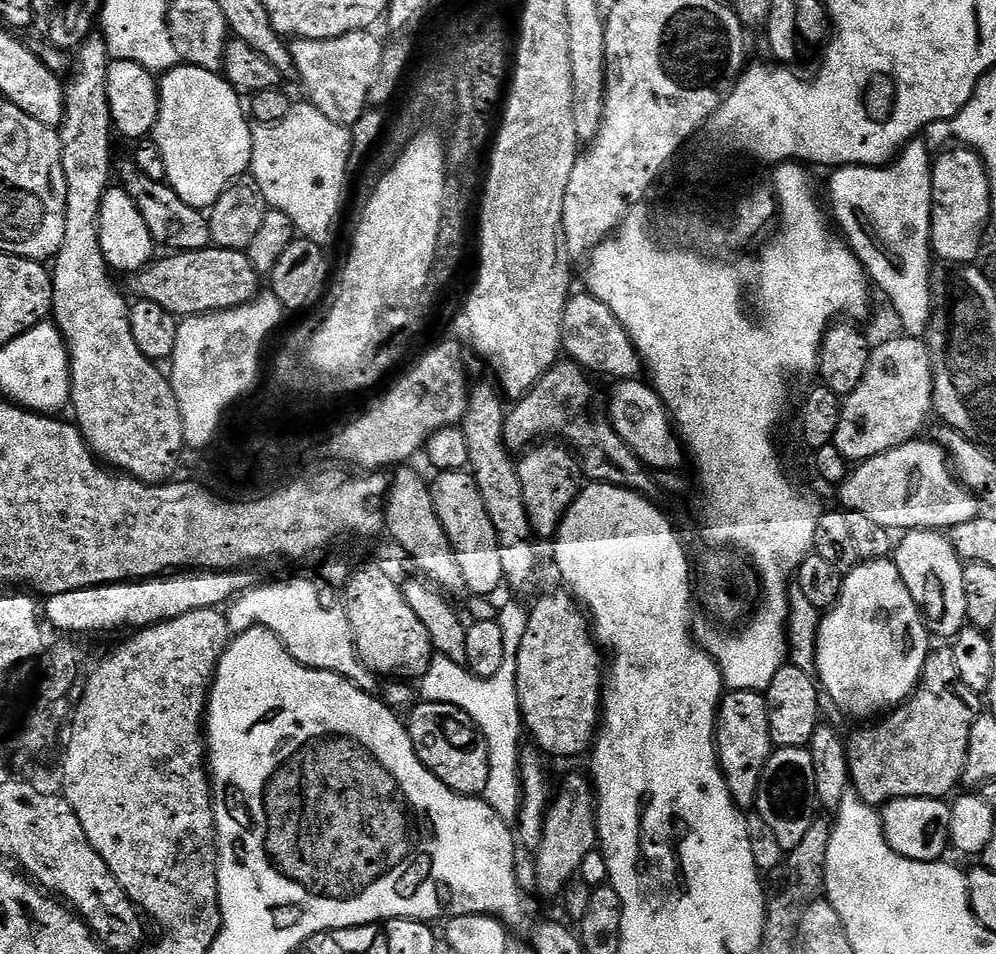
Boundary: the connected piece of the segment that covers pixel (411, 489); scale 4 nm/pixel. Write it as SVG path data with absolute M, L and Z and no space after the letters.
M412 466L397 467L396 477L393 475L390 480L384 509L387 535L392 535L393 542L435 585L450 594L460 591L463 593L467 589L466 578L462 578L462 566L458 566L458 558L450 546L450 538L446 538L442 522L438 522L429 481L424 481L414 469L408 467Z

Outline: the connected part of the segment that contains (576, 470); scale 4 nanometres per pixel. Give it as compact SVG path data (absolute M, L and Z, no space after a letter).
M560 442L537 443L529 447L521 456L524 457L519 457L516 469L530 526L537 537L555 537L560 523L564 521L564 515L568 513L570 506L582 491L580 480L585 479L585 474L581 461L574 455L571 447Z

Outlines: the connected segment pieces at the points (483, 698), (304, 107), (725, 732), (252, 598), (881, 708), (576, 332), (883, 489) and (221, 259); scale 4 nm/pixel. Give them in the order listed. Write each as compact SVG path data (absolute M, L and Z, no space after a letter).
M436 654L424 676L418 680L419 695L427 703L458 706L458 710L466 710L478 730L482 730L490 754L490 779L486 782L482 799L509 822L515 821L520 814L520 739L526 736L518 702L517 674L518 658L515 654L508 655L506 662L502 662L502 670L498 670L494 678L476 676L465 665Z
M311 102L293 103L290 114L286 114L286 118L282 118L280 124L252 124L252 167L250 169L250 176L256 181L258 189L261 190L263 198L267 207L274 212L281 212L286 214L286 218L290 218L290 222L294 222L297 233L303 239L314 242L321 246L329 246L336 240L336 227L340 224L340 215L344 212L344 191L348 188L348 175L350 169L348 166L348 159L351 154L352 133L347 127L338 122L330 122L330 118L326 118L326 114L322 114L322 110L318 110Z
M750 690L725 691L720 701L720 710L716 714L716 757L720 760L720 773L726 778L726 786L737 808L755 809L758 782L773 751L765 693Z
M288 580L285 584L268 584L265 588L253 586L247 592L241 592L227 605L228 629L234 634L239 634L254 627L268 628L283 642L286 650L290 650L293 658L305 664L306 667L343 676L363 692L379 693L382 688L381 681L375 673L369 672L367 666L360 660L345 609L340 606L326 608L320 602L320 596L317 592L317 586L310 580Z
M891 559L861 562L844 576L844 585L840 591L836 607L827 609L820 617L820 629L817 630L816 669L814 671L818 677L819 687L826 693L827 699L829 696L848 716L872 716L868 718L876 718L881 714L887 714L892 709L900 707L916 691L924 663L928 661L930 655L928 640L930 641L930 633L927 624L924 623L923 616L920 614L920 606L910 594L906 582L902 582L902 574L898 574L895 563Z
M587 290L578 292L569 295L562 318L563 355L571 363L579 364L585 372L601 372L602 375L609 376L609 381L612 382L637 379L642 372L642 361L622 322L614 318L610 306L603 304L597 296Z
M917 438L853 467L838 488L845 504L841 505L847 511L866 514L889 530L947 530L973 520L978 514L976 497L956 479L944 449L924 439Z
M209 246L197 252L172 252L165 256L168 256L165 260L153 259L152 263L145 266L141 272L135 273L137 292L135 295L142 300L158 302L162 310L170 310L170 314L174 314L177 318L205 316L208 312L225 312L248 304L256 299L258 289L261 287L259 286L262 280L261 273L256 272L254 266L250 266L247 251Z

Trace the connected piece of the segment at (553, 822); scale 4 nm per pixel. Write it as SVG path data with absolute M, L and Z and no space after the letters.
M587 775L568 776L560 784L560 793L551 801L544 833L536 856L536 888L544 896L559 897L564 888L580 871L586 854L597 851L596 793Z

